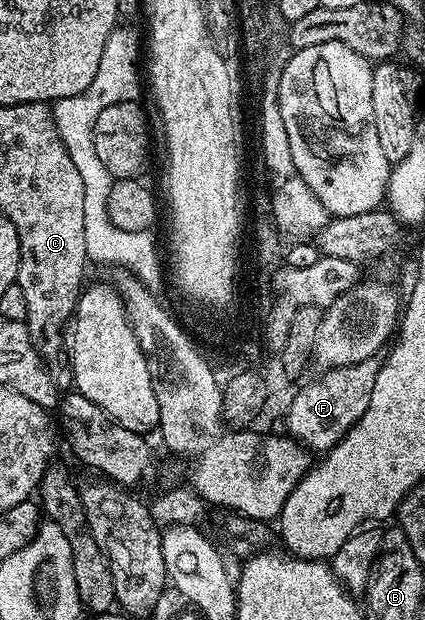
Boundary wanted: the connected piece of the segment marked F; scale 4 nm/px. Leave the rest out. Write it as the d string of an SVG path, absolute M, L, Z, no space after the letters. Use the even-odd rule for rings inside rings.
M365 360L347 368L332 368L323 371L319 380L312 381L303 392L295 394L294 401L290 404L290 413L286 416L287 429L285 428L285 431L311 451L330 451L342 440L343 436L348 434L348 430L352 430L356 426L358 419L368 410L368 402L372 398L378 369L379 365L374 360Z

